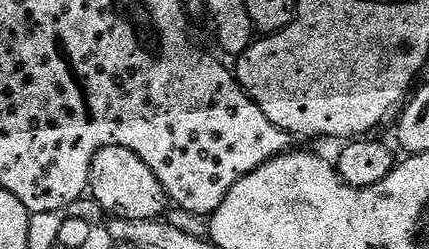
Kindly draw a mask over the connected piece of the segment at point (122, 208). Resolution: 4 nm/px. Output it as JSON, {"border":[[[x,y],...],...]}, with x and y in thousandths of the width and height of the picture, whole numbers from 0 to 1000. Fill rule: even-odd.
{"border":[[[252,586],[221,627],[207,679],[205,775],[226,807],[247,863],[289,876],[296,888],[352,888],[373,880],[389,843],[380,739],[361,723],[361,691],[296,594]]]}

